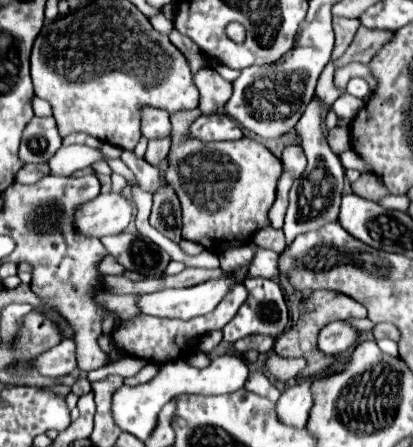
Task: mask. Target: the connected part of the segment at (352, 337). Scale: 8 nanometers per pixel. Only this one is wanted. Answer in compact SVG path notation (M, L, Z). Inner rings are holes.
M338 320L322 328L318 336L318 348L326 354L340 354L352 348L360 338L360 330L354 328L348 320Z

